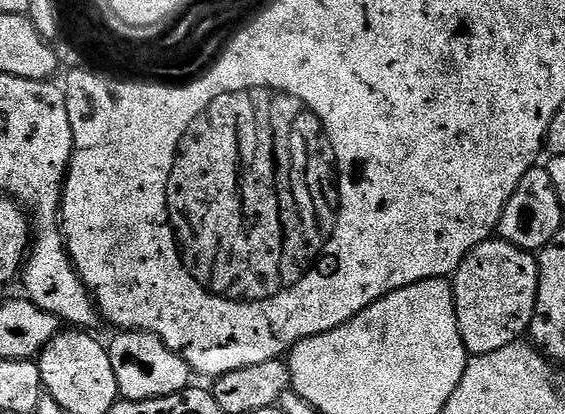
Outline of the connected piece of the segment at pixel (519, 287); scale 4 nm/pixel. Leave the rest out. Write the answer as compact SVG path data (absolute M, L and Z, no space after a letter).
M493 238L482 242L456 268L451 281L452 293L456 299L456 317L458 330L462 334L462 342L466 346L469 357L482 354L494 354L494 350L502 350L502 346L510 346L521 339L520 336L529 331L536 309L538 298L538 278L540 266L537 257L525 248L514 246L510 242Z

